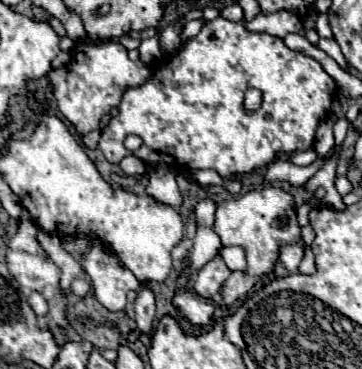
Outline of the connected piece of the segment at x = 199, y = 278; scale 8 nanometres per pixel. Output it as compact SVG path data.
M216 255L212 261L204 265L204 269L194 279L194 291L200 293L200 297L210 297L210 293L218 293L220 285L230 275L230 269L224 265L224 259Z

